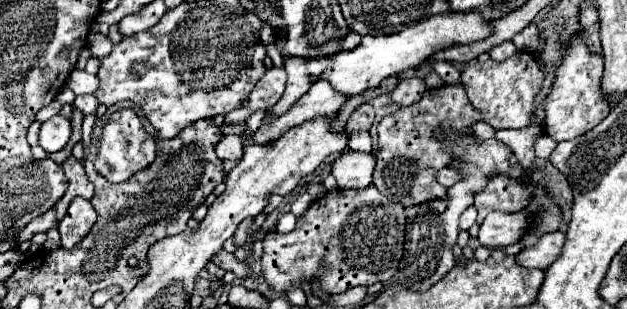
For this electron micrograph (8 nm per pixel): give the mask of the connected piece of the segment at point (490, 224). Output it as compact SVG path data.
M525 210L515 214L491 212L479 230L479 242L487 248L505 248L525 236Z

